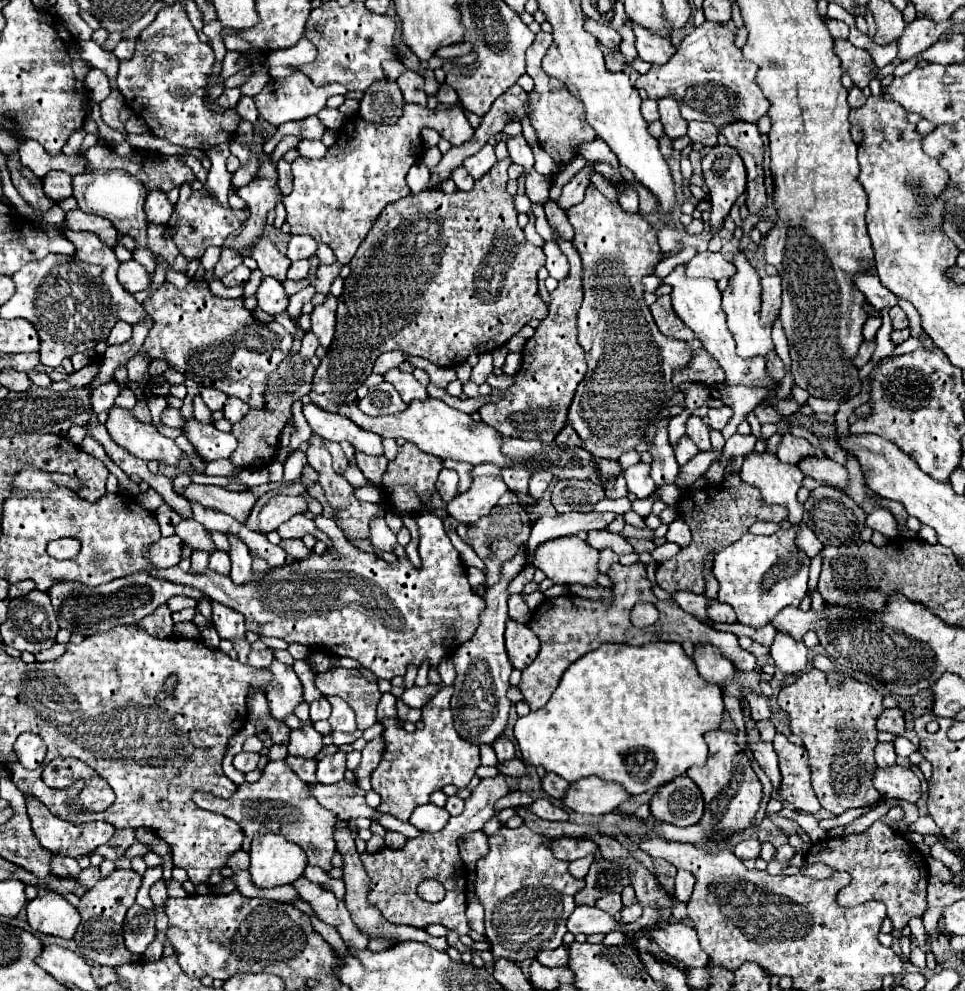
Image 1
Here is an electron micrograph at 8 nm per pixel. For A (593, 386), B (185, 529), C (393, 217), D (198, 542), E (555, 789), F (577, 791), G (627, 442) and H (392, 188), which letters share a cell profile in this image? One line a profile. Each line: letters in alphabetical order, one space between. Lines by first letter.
A G
B D
C
E
F
H

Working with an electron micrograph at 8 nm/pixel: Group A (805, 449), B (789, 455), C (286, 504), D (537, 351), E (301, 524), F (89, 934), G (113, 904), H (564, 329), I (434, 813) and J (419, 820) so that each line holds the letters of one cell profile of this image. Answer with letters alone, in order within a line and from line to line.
A B
C
D H
E
F G
I J

